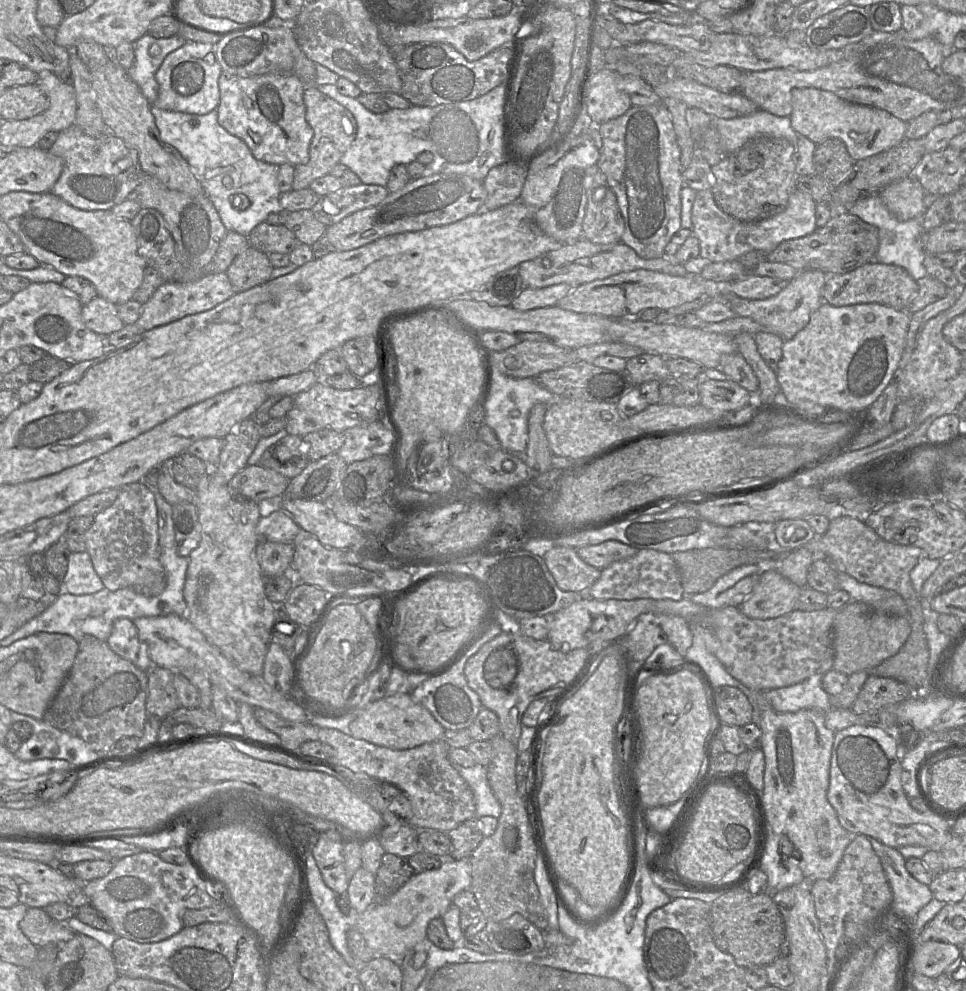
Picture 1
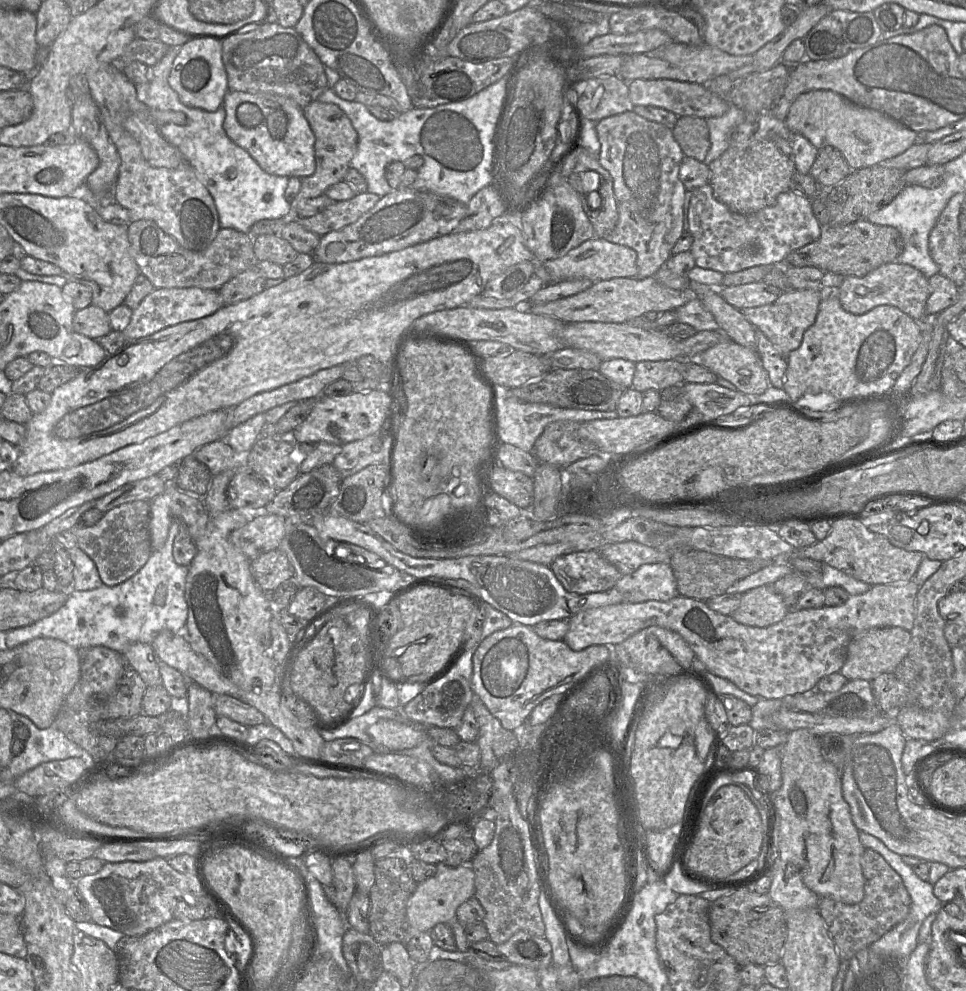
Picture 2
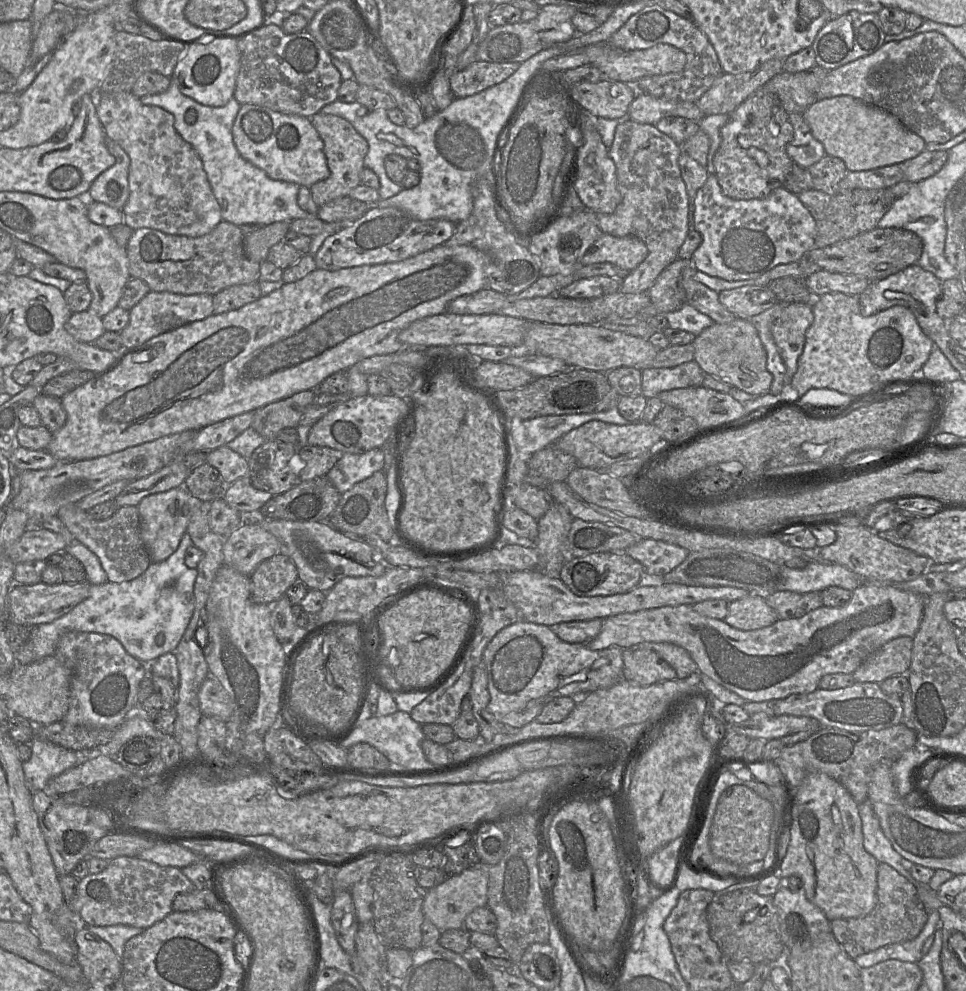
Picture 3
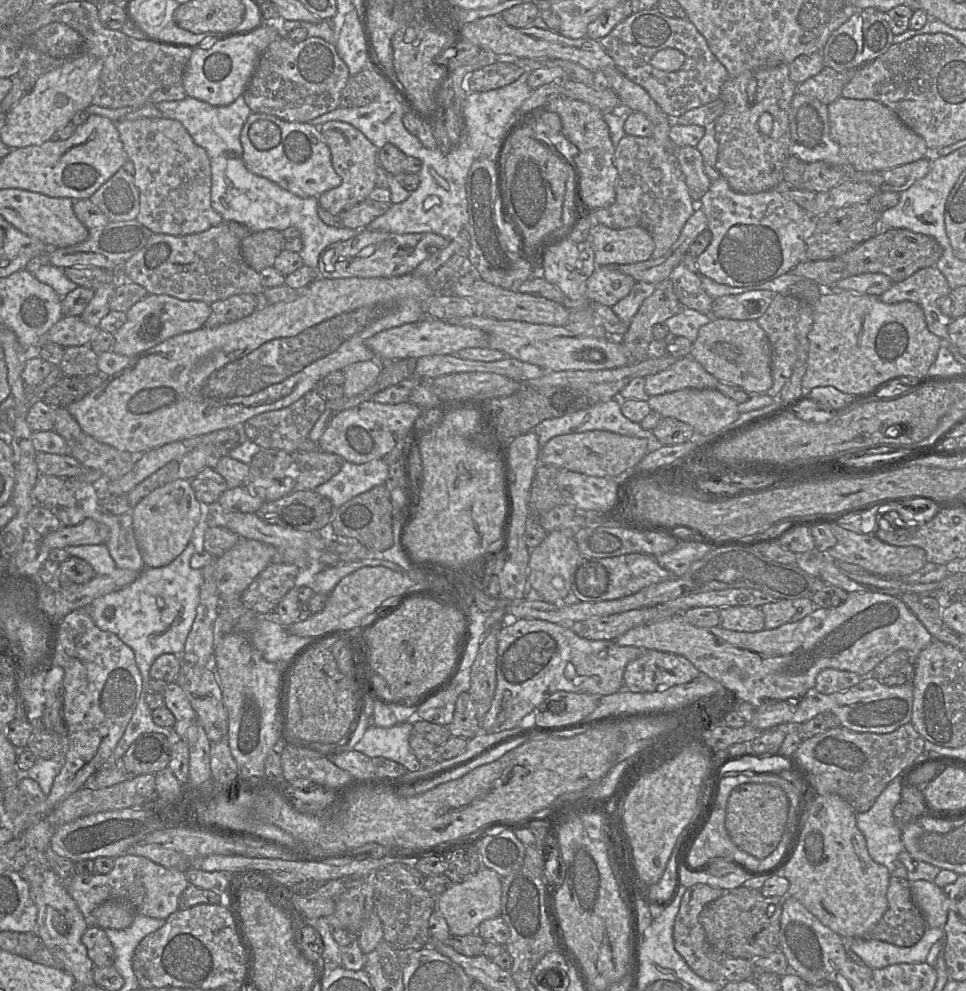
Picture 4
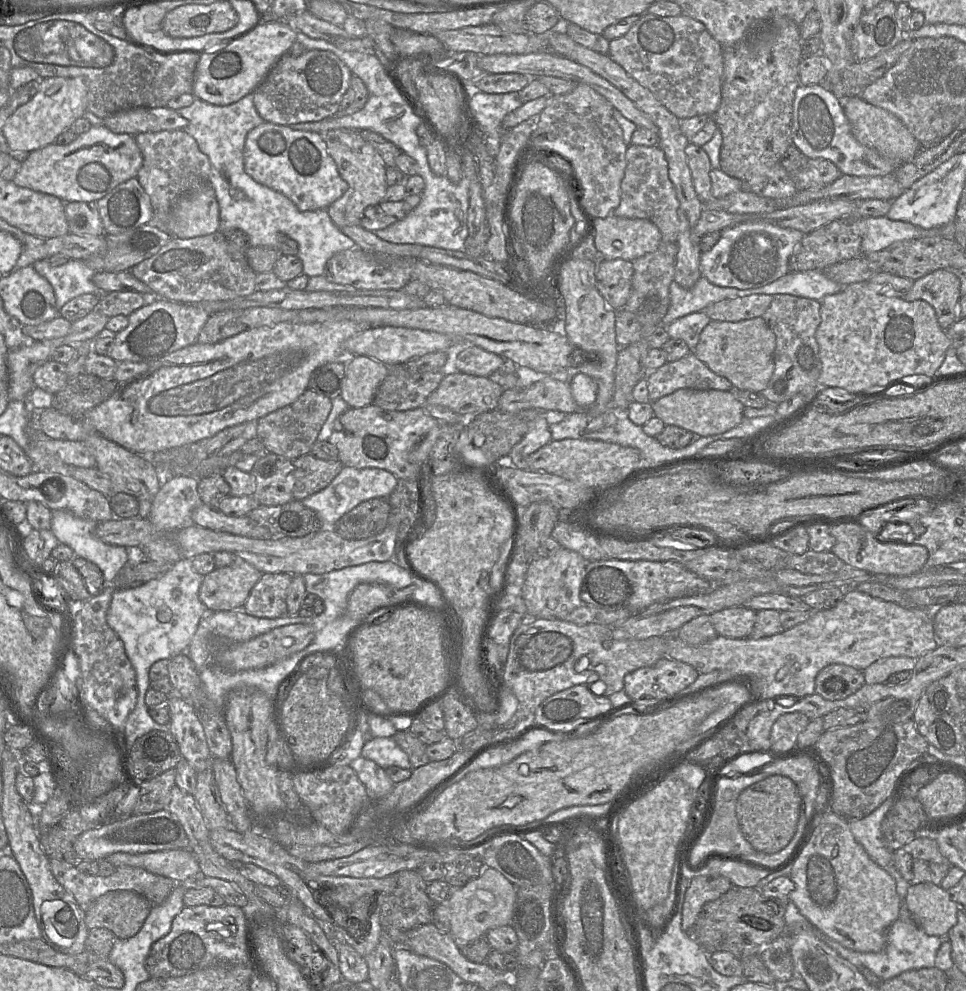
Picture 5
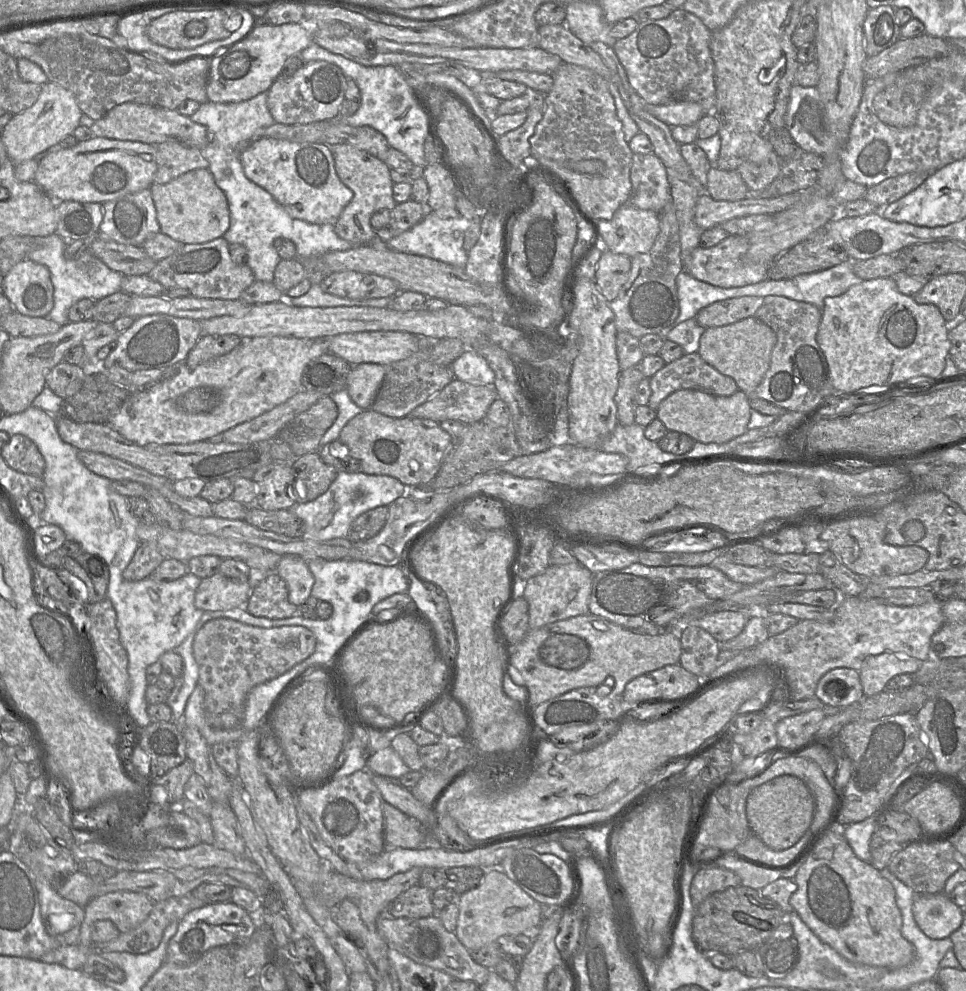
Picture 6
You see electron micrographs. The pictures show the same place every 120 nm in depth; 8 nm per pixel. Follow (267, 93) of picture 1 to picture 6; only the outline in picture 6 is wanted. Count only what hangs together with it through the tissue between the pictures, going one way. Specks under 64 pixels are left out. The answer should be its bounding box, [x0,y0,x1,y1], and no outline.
[240,137,353,224]

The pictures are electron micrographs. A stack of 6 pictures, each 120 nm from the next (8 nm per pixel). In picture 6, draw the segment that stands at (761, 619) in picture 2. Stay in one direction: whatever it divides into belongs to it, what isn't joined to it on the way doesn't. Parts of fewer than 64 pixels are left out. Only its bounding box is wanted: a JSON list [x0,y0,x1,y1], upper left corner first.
[690,611,751,644]

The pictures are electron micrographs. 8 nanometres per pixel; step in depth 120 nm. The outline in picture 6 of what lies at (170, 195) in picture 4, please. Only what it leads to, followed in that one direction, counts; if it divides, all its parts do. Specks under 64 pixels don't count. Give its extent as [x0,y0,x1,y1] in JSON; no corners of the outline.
[153,141,208,184]

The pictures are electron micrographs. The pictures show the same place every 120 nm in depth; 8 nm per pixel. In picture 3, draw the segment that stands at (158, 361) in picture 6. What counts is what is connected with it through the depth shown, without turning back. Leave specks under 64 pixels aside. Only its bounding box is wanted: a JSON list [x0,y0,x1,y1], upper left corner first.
[120,292,213,349]

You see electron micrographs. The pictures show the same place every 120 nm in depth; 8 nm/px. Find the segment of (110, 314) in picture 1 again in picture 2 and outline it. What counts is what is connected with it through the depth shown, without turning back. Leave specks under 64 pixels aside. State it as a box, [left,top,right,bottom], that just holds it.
[73,304,111,340]

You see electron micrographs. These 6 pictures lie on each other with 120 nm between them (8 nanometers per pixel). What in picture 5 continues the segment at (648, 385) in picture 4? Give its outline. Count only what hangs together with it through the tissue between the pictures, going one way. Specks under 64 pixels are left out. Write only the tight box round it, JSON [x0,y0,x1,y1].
[647,353,733,402]

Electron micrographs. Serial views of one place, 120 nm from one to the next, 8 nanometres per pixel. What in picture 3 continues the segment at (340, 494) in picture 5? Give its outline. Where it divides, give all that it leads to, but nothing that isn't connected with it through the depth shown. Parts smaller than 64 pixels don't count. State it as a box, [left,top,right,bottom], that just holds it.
[327,448,385,494]

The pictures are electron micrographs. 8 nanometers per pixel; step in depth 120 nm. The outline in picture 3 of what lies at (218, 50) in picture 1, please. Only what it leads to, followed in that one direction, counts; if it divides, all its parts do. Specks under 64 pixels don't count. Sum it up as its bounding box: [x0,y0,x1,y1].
[233,24,343,118]

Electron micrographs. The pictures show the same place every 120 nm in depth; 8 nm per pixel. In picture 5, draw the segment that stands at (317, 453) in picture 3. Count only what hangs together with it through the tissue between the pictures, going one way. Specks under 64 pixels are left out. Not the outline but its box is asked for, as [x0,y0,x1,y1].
[293,453,344,500]

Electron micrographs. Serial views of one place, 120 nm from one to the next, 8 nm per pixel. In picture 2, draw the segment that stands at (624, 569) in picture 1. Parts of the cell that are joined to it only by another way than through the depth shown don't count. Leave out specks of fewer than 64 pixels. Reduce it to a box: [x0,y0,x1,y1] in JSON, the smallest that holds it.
[614,562,678,603]

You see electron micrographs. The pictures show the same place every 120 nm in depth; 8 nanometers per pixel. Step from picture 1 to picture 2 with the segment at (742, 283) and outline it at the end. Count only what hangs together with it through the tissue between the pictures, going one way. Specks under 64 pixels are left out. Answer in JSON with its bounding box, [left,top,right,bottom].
[719,280,782,310]

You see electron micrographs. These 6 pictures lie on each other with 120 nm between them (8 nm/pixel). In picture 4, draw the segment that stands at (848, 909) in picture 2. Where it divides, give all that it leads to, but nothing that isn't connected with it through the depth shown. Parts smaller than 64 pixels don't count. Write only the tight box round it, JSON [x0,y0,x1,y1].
[860,876,928,947]

